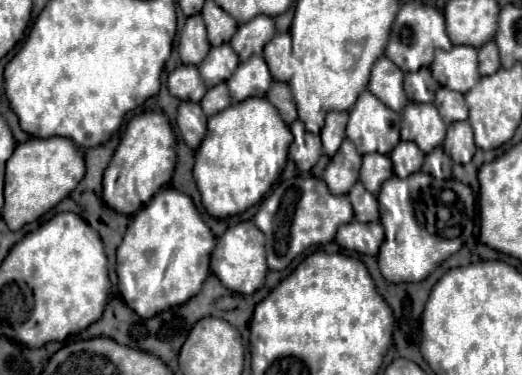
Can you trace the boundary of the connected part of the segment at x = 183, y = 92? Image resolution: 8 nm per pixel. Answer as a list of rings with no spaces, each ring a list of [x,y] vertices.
[[[180,65],[178,69],[174,69],[168,77],[168,89],[180,101],[194,101],[194,103],[198,103],[206,93],[206,85],[198,75],[196,65]]]

